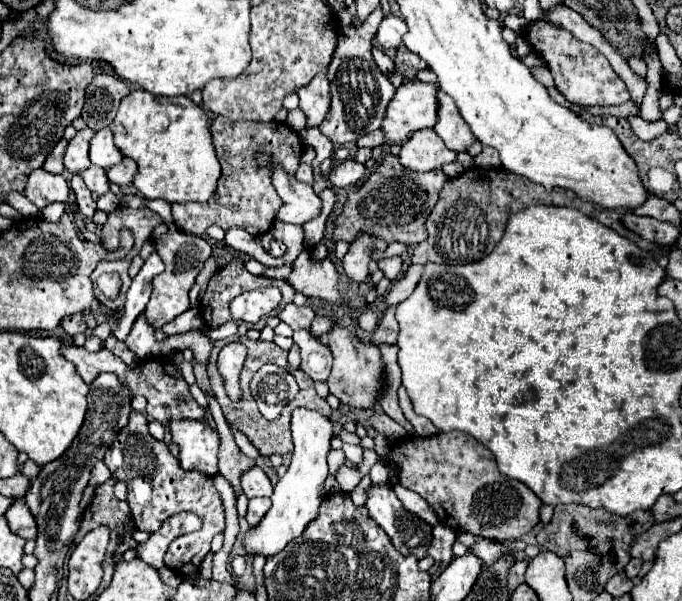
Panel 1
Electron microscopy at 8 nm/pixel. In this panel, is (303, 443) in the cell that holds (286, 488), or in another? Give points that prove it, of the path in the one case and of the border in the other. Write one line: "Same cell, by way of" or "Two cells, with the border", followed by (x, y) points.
Same cell, by way of (306, 466)

